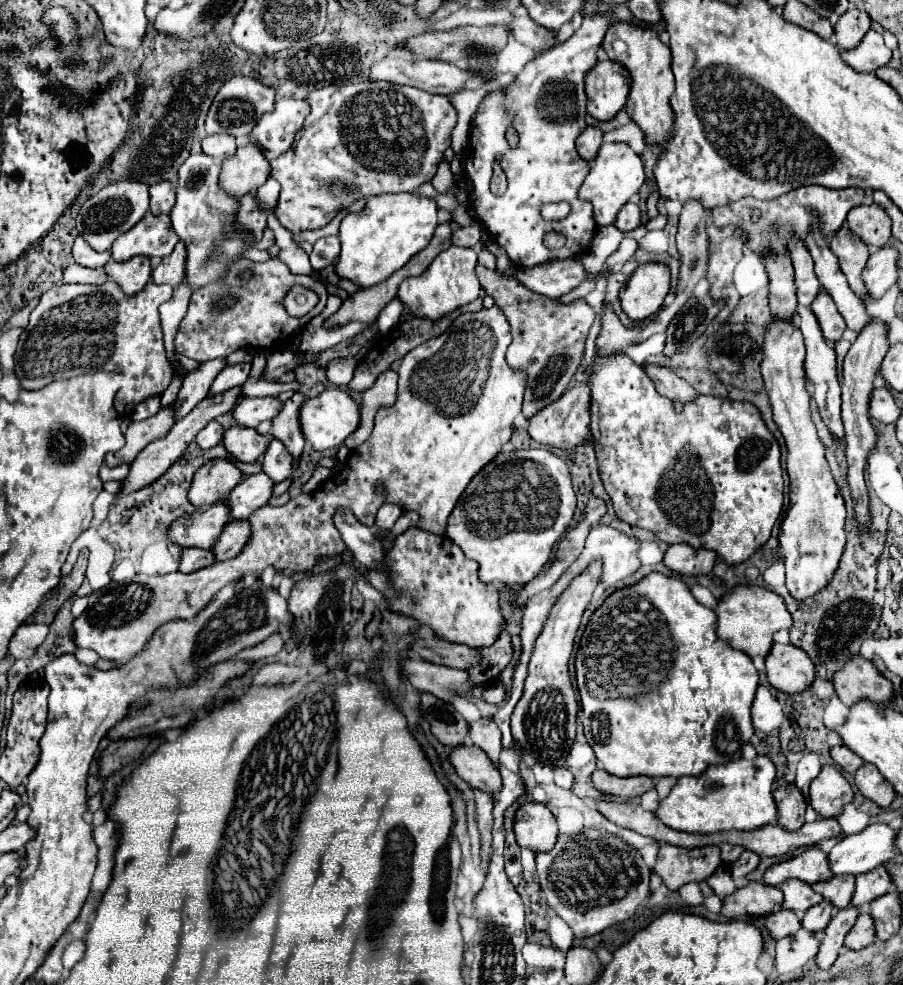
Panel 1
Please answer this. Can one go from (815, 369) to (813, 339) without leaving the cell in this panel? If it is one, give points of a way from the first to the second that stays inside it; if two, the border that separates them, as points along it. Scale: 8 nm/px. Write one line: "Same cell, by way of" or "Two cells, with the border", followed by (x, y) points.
Same cell, by way of (813, 357)

